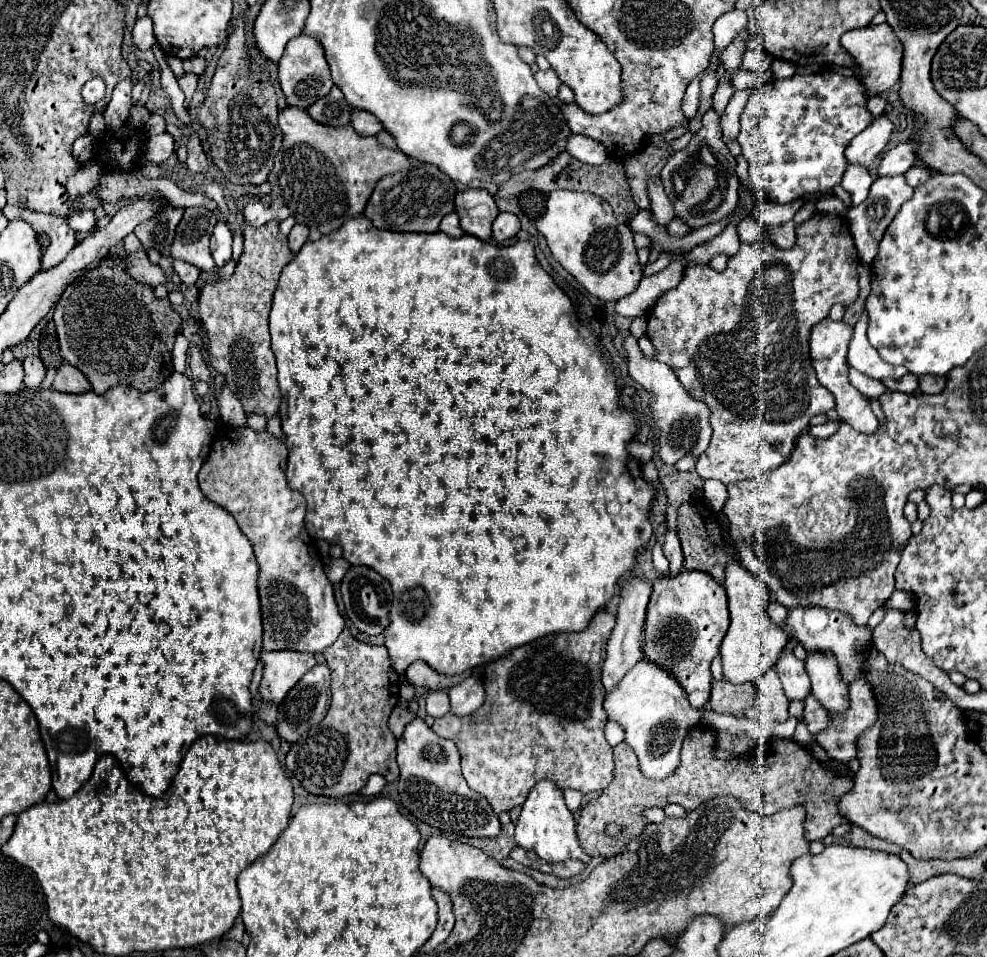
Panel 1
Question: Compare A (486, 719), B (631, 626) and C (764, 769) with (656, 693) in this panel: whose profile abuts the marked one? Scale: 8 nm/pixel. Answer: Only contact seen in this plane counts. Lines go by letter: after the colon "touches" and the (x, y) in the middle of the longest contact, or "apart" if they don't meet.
A: touches (604, 708)
B: touches (624, 675)
C: touches (638, 761)

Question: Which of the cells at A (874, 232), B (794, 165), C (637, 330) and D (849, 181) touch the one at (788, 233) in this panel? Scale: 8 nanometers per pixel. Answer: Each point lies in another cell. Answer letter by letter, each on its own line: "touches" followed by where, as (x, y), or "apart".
A: apart
B: apart
C: apart
D: apart

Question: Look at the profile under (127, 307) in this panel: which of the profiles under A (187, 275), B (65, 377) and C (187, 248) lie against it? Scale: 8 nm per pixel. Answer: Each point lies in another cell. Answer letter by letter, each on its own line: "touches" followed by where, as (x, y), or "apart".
A: apart
B: touches (82, 373)
C: apart

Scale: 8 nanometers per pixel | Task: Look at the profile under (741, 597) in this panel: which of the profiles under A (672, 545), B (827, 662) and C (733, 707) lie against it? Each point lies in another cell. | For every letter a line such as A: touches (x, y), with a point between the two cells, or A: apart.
A: apart
B: apart
C: touches (737, 683)

